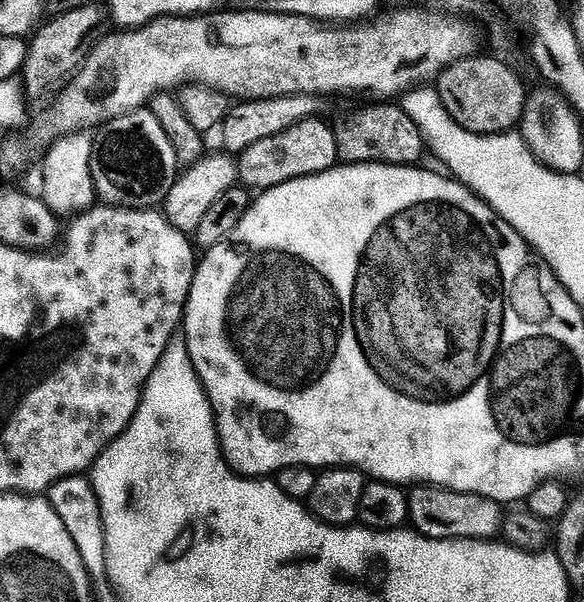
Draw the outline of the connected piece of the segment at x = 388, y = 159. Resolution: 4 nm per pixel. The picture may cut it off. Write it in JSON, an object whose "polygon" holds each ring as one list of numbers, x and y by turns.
{"polygon":[[382,105,351,117,347,123,337,124,334,136,338,142,338,157,343,164,383,163,389,167,413,167,421,164,428,148,416,121,402,111,401,106]]}

